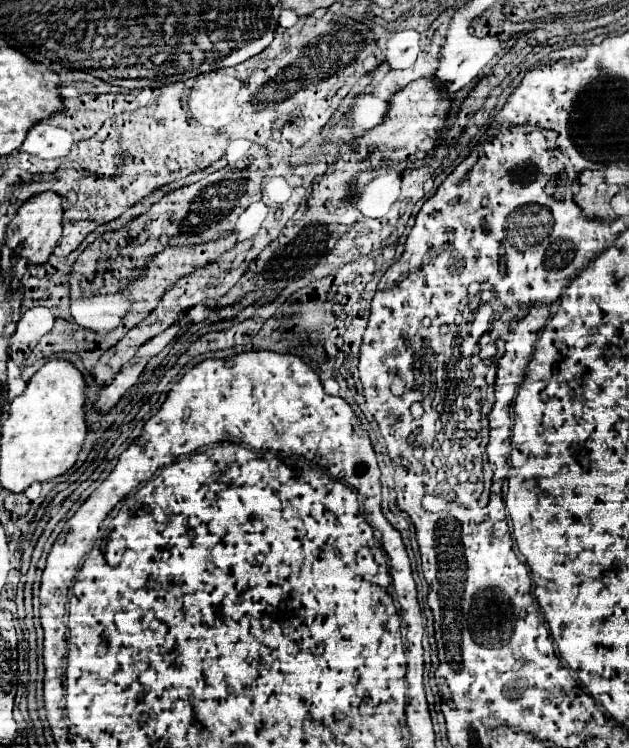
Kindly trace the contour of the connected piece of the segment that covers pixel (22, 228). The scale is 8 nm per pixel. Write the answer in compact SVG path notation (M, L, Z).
M45 191L27 199L17 211L17 217L7 227L7 245L11 249L21 245L23 247L21 255L27 257L29 263L45 263L61 237L61 221L63 221L61 205L63 205L63 197L53 191Z

